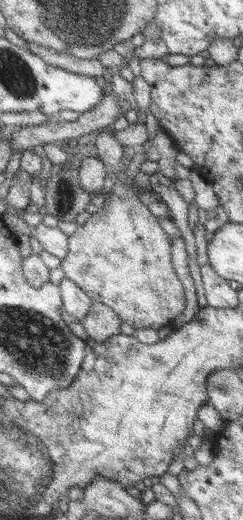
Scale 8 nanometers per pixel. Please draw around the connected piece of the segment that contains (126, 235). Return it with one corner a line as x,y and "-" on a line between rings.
102,130
94,145
106,173
118,176
118,180
111,188
110,197
105,200
105,205
98,210
96,216
89,217
68,238
68,254
61,260
61,268
64,270
64,276
80,287
93,301
112,308
122,323
130,324
135,329
152,328
158,331
164,326
169,326
185,309
185,288
176,276
171,261
172,237
160,227
159,218
146,207
142,197
136,195
130,188
122,162
126,149
116,141
114,132

